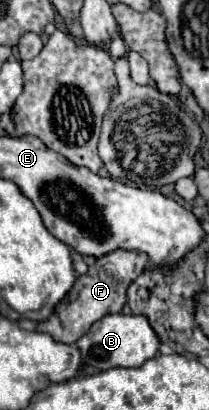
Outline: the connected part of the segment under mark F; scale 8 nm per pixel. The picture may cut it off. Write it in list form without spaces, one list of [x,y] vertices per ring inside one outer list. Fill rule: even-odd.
[[[118,249],[100,257],[82,277],[76,279],[68,297],[58,305],[58,309],[48,321],[40,323],[38,331],[52,335],[52,339],[60,343],[68,343],[68,345],[76,343],[90,329],[92,323],[96,323],[104,315],[122,311],[122,307],[126,305],[128,285],[146,269],[146,265],[148,265],[148,257],[136,251]]]

